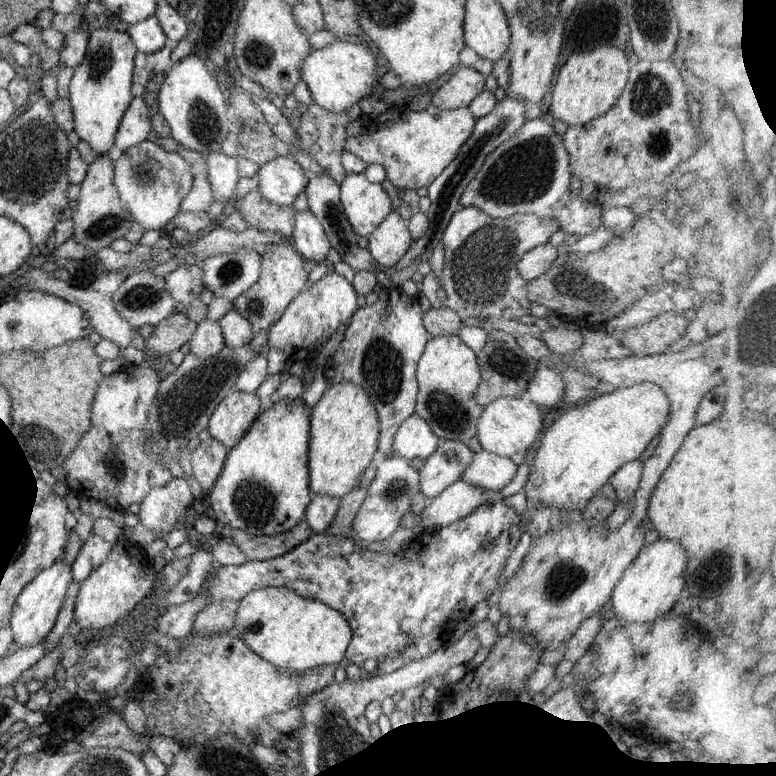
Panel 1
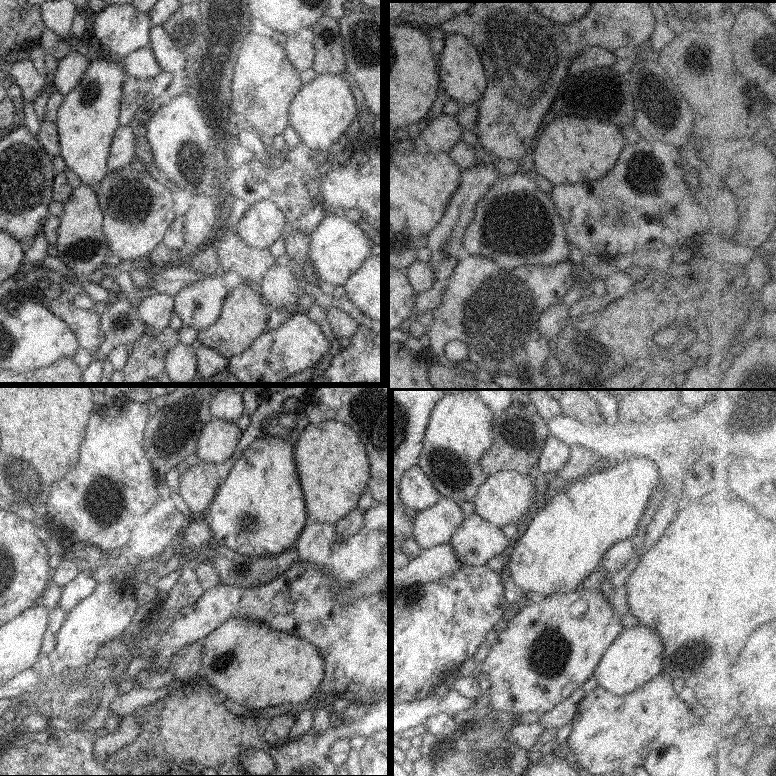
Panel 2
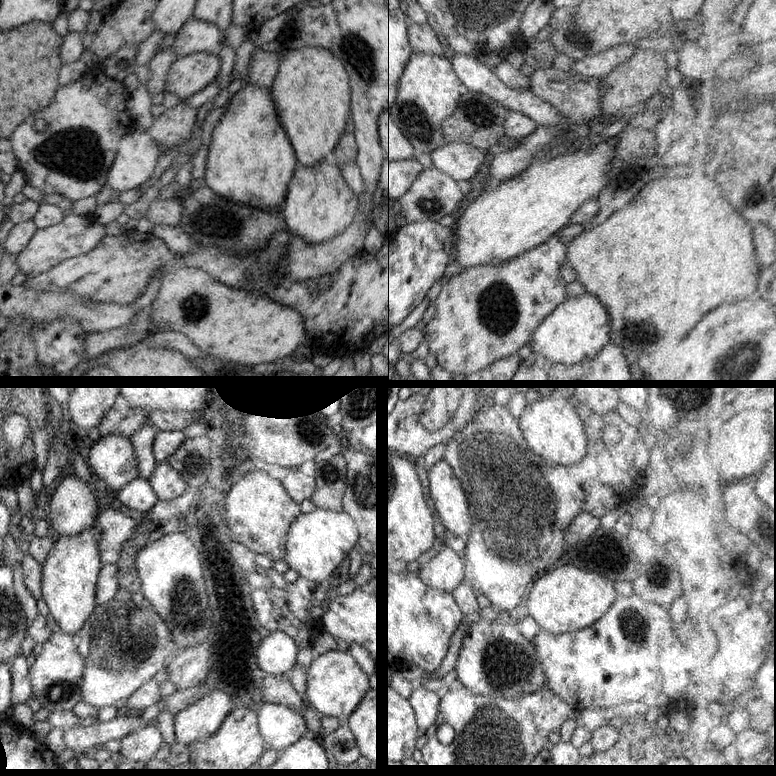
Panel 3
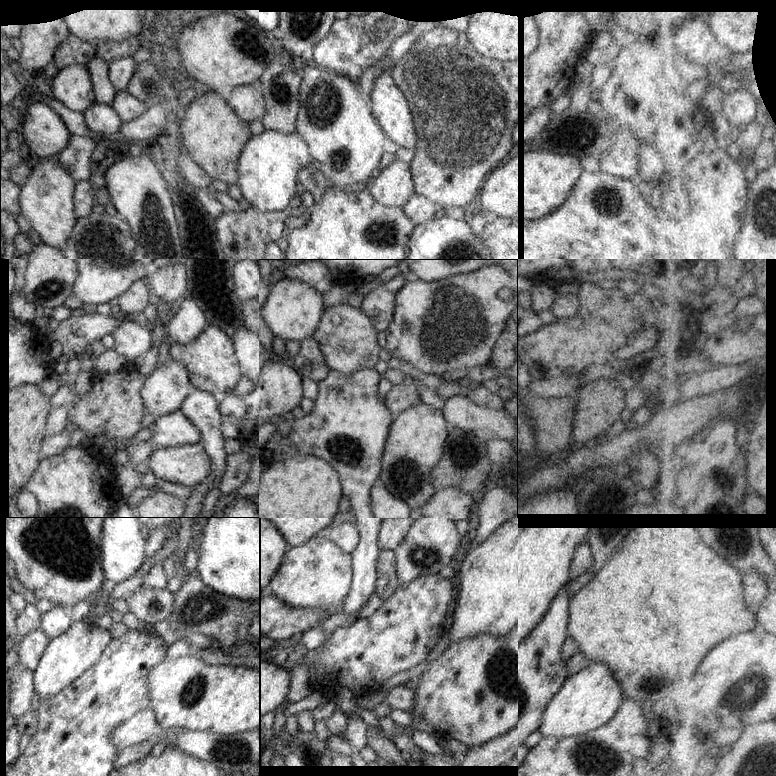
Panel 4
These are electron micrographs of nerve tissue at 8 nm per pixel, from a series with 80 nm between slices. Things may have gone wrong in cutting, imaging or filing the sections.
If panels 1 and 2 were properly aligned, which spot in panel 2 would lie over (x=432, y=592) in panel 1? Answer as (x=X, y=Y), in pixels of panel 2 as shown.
(x=422, y=642)

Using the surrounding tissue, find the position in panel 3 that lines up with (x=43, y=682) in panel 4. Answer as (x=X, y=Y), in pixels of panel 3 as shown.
(x=28, y=258)

